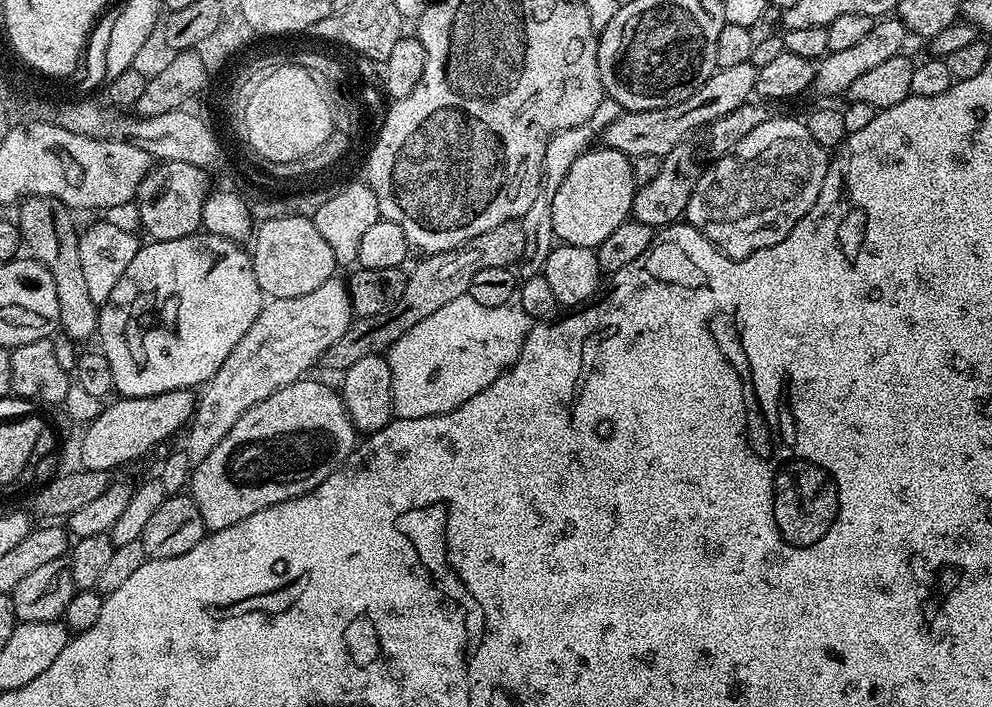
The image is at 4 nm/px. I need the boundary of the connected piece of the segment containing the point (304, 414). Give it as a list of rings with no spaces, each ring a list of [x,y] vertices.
[[[313,378],[295,380],[290,386],[270,394],[258,406],[246,410],[234,422],[230,434],[210,450],[205,460],[195,465],[190,481],[190,495],[198,506],[198,514],[202,514],[205,529],[217,532],[226,526],[234,526],[242,522],[242,518],[250,518],[250,514],[258,514],[258,510],[266,510],[275,504],[286,502],[295,496],[314,490],[332,472],[338,471],[358,443],[358,433],[344,405],[344,397],[339,391],[319,384]]]

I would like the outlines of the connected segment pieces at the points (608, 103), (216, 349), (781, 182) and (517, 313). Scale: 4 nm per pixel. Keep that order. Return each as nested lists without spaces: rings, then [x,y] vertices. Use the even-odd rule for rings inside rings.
[[[606,98],[598,106],[598,110],[594,110],[594,114],[582,126],[555,132],[550,138],[550,142],[546,146],[546,154],[542,158],[542,178],[538,186],[538,194],[534,198],[534,203],[530,205],[530,210],[526,210],[521,221],[526,234],[526,250],[518,265],[520,280],[541,275],[544,271],[546,258],[552,253],[554,247],[552,207],[554,206],[554,194],[558,194],[558,186],[562,186],[562,178],[566,178],[570,166],[574,166],[577,158],[593,147],[594,141],[592,139],[595,136],[597,139],[598,134],[603,133],[604,129],[610,126],[610,122],[614,122],[620,115],[622,115],[620,105]]]
[[[203,230],[186,238],[152,240],[134,254],[126,274],[100,308],[99,351],[110,362],[114,389],[121,397],[150,398],[168,390],[199,389],[230,358],[230,350],[242,342],[242,334],[254,326],[266,297],[254,278],[251,255],[239,243]]]
[[[780,116],[777,120],[776,117],[770,118],[766,122],[762,122],[762,126],[754,126],[754,130],[750,130],[750,134],[746,134],[746,138],[742,138],[742,142],[738,142],[730,154],[721,155],[717,159],[720,161],[713,168],[705,167],[701,171],[700,178],[694,186],[694,194],[690,194],[690,202],[686,206],[684,216],[687,223],[694,225],[717,250],[725,252],[730,258],[741,260],[758,250],[782,242],[782,238],[786,238],[786,234],[790,234],[790,230],[794,230],[794,226],[808,213],[810,206],[814,206],[814,202],[818,198],[818,190],[822,190],[822,182],[826,178],[829,159],[830,156],[826,149],[818,142],[814,142],[814,138],[810,138],[810,130],[803,119],[791,120],[788,116]]]
[[[470,295],[454,298],[446,306],[441,306],[430,318],[422,318],[414,330],[406,330],[398,342],[389,348],[386,359],[390,366],[392,379],[392,410],[399,418],[426,418],[446,414],[462,402],[470,402],[478,390],[486,390],[494,378],[507,372],[522,354],[522,346],[526,342],[526,334],[532,328],[533,317],[522,310],[519,302],[509,302],[502,306],[481,306],[474,302]]]

